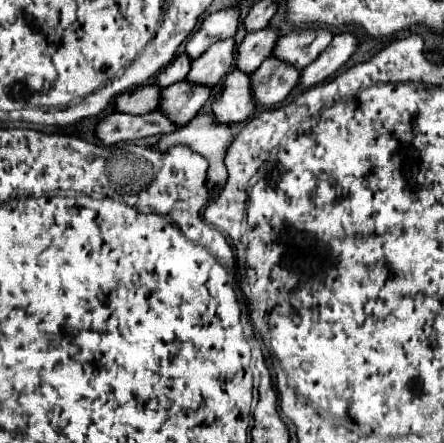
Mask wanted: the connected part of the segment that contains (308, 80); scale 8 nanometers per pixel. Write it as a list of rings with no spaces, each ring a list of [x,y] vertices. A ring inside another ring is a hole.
[[[340,33],[332,39],[332,43],[324,49],[324,53],[320,53],[320,57],[316,61],[312,61],[308,67],[304,67],[300,71],[300,81],[298,81],[298,91],[310,89],[318,83],[322,83],[324,79],[332,77],[348,59],[350,55],[356,51],[356,39],[354,33]]]

